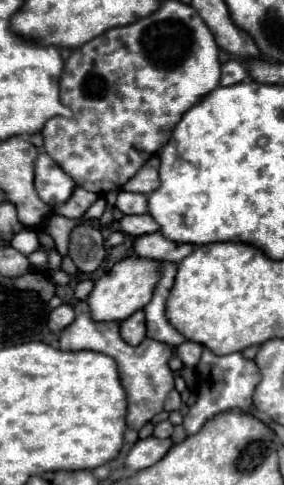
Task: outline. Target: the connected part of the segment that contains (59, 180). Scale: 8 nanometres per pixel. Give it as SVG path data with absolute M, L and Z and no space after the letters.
M45 152L39 154L35 160L35 190L39 198L55 208L61 202L67 202L69 196L73 194L75 182L69 178Z

